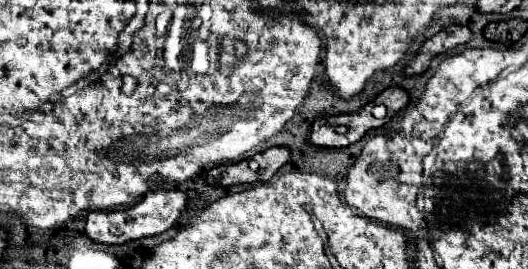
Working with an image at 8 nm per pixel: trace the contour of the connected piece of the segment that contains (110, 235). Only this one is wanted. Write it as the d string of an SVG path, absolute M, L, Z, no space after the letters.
M179 189L149 191L143 197L143 201L139 201L131 209L121 209L121 211L91 211L87 215L85 231L87 231L87 235L93 241L107 243L107 245L121 245L121 243L127 243L127 241L133 241L133 239L159 235L159 233L167 231L171 225L177 223L177 219L181 217L181 213L187 207L187 201L189 201L189 197L183 191L179 191Z

